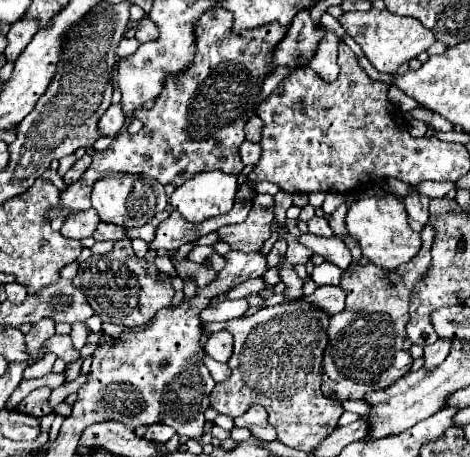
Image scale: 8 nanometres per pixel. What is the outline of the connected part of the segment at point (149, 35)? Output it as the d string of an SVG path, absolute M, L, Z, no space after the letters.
M143 17L137 23L137 41L147 43L147 41L155 41L157 37L159 37L159 27L149 17Z

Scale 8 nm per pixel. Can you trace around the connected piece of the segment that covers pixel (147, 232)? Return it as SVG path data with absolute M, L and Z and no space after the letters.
M151 221L151 223L143 225L143 227L127 229L127 231L125 231L125 237L127 237L127 239L143 239L143 241L151 243L151 241L155 239L155 231L157 231L157 225L159 225L159 223L161 223L161 221Z

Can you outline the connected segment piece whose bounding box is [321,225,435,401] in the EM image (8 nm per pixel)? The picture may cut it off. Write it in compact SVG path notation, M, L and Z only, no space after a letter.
M425 225L419 255L395 271L401 277L399 283L393 283L389 279L389 271L383 271L383 267L375 267L373 263L355 265L353 271L343 273L339 287L347 295L347 305L341 313L331 317L327 327L329 343L323 351L321 391L325 397L337 401L363 399L367 391L387 389L395 379L403 377L411 369L411 355L407 353L411 341L405 335L407 307L411 287L419 281L419 275L423 275L423 269L427 269L427 263L431 261L433 237L435 231Z

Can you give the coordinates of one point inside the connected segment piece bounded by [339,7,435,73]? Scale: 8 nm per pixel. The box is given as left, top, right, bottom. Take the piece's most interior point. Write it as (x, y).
(388, 40)

